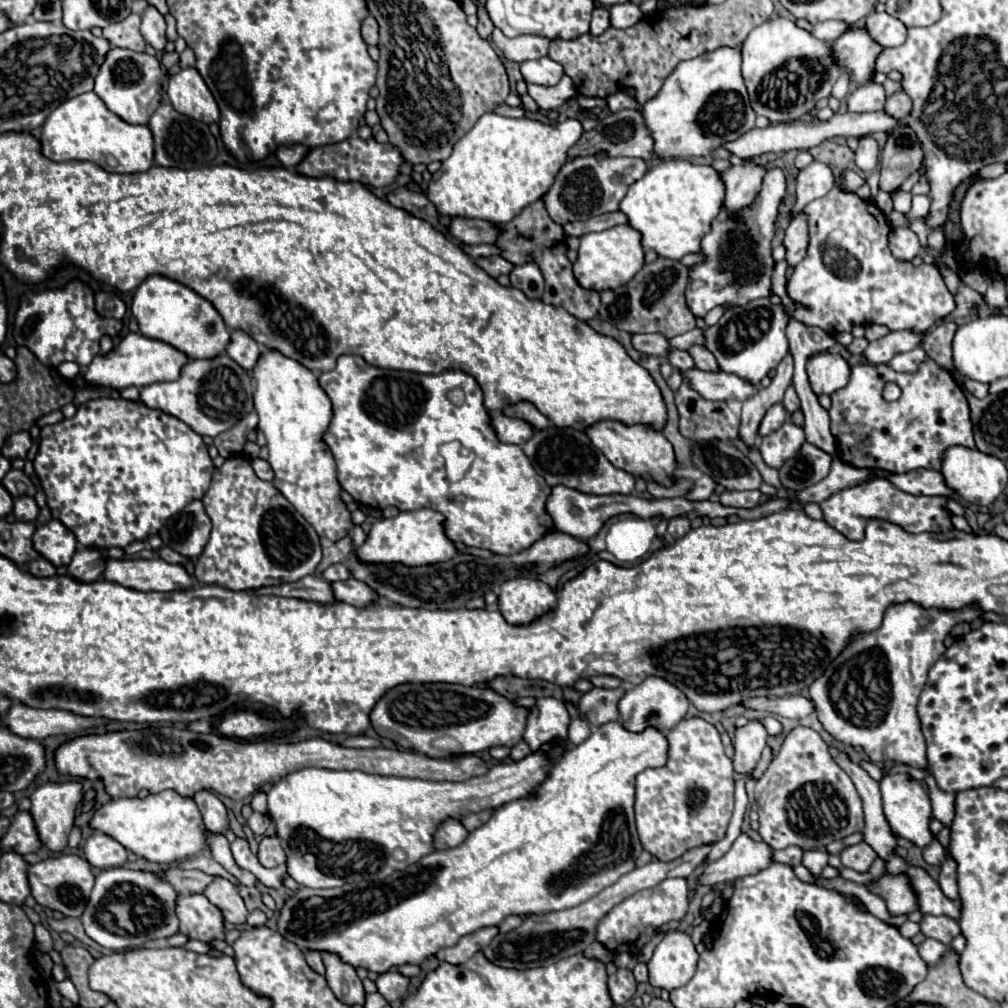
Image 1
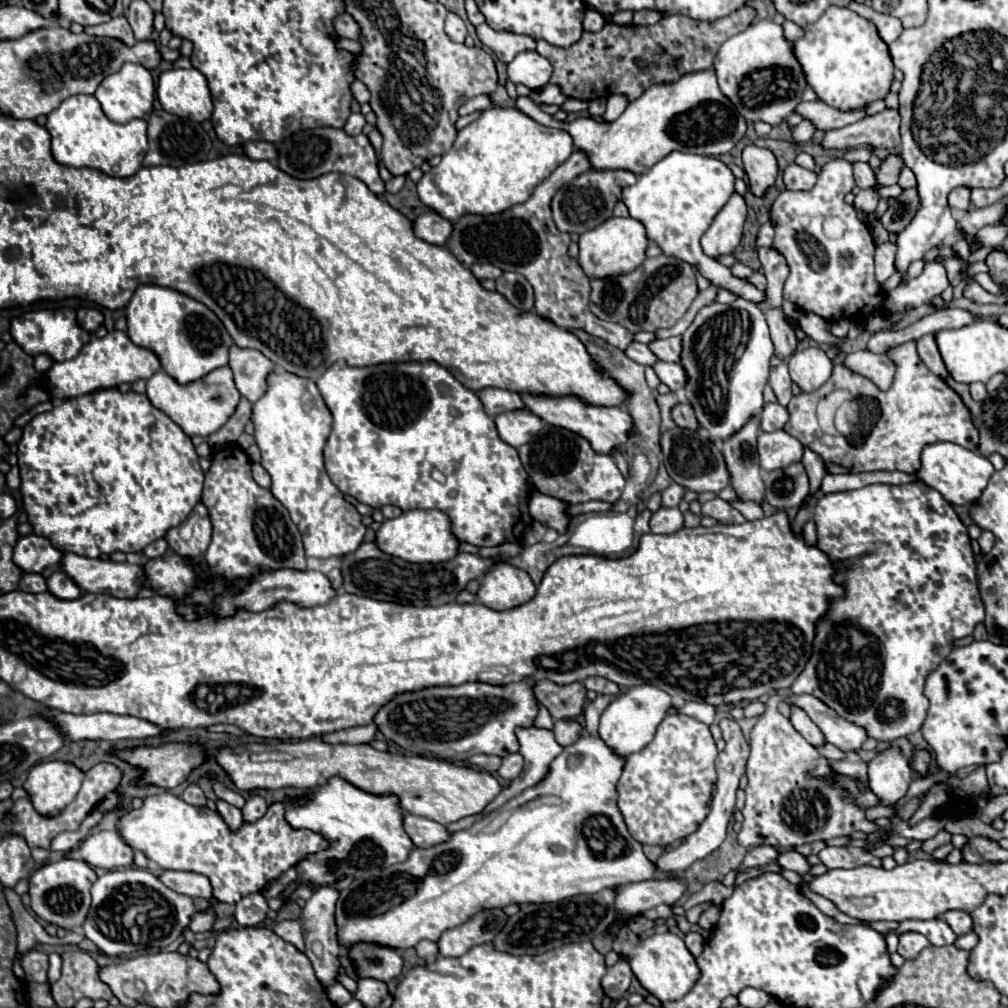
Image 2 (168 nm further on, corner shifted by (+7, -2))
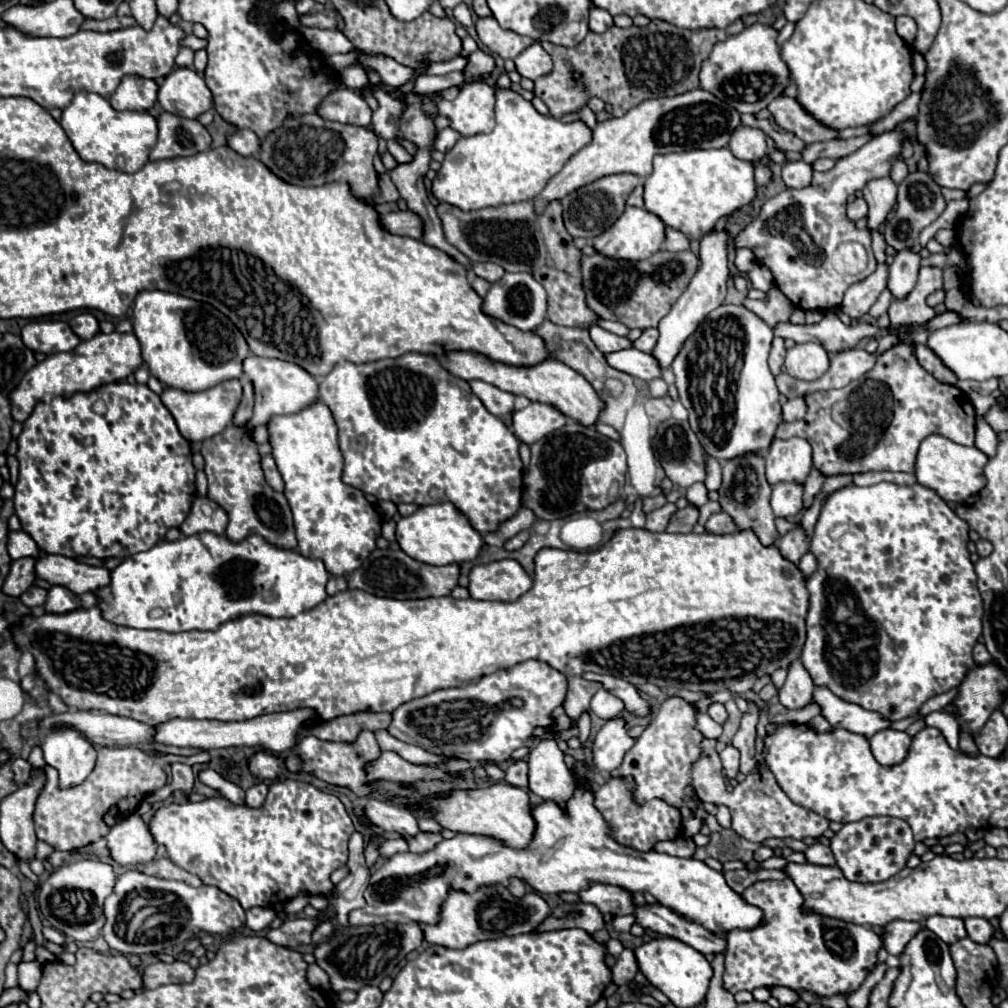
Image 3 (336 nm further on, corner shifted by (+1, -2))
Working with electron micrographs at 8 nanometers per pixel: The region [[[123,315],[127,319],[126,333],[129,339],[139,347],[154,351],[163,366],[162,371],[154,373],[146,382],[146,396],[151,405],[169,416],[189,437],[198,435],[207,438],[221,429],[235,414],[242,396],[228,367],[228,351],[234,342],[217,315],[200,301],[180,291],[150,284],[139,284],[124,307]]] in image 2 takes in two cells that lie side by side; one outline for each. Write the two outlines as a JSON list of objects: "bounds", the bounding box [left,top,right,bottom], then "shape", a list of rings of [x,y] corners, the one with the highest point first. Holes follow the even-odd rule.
[{"bounds":[123,284,234,383],"shape":[[[144,284],[135,289],[123,309],[127,336],[139,345],[157,354],[165,370],[177,383],[201,379],[218,367],[228,366],[228,351],[234,345],[217,315],[200,301],[175,289]]]},{"bounds":[146,366,242,438],"shape":[[[228,366],[218,367],[201,379],[194,379],[185,384],[177,383],[165,370],[159,371],[147,379],[146,396],[153,407],[169,416],[185,434],[202,438],[207,438],[221,429],[231,415],[235,414],[242,398]]]}]

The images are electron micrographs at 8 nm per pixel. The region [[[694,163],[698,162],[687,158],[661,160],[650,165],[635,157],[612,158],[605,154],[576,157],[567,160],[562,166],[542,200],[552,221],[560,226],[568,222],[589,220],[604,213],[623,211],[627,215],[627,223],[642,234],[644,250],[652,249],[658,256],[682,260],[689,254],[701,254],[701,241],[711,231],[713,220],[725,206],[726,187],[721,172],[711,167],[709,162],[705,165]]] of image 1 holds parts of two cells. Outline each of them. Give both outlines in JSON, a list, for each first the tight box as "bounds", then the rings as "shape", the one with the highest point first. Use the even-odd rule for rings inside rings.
[{"bounds":[542,154,650,226],"shape":[[[605,154],[589,155],[587,157],[576,157],[574,160],[567,160],[562,169],[556,174],[554,184],[551,185],[542,200],[544,200],[548,215],[554,223],[562,226],[568,222],[585,221],[591,217],[601,216],[604,213],[611,213],[620,210],[620,201],[626,196],[628,188],[634,182],[639,181],[647,173],[650,164],[635,157],[606,157]]]},{"bounds":[620,158,726,260],"shape":[[[674,158],[652,163],[645,176],[630,185],[626,196],[620,201],[620,211],[627,215],[627,223],[642,234],[644,250],[652,249],[658,256],[668,259],[682,260],[689,254],[701,254],[701,241],[709,231],[715,217],[725,206],[726,187],[722,182],[720,171],[692,159]]]}]

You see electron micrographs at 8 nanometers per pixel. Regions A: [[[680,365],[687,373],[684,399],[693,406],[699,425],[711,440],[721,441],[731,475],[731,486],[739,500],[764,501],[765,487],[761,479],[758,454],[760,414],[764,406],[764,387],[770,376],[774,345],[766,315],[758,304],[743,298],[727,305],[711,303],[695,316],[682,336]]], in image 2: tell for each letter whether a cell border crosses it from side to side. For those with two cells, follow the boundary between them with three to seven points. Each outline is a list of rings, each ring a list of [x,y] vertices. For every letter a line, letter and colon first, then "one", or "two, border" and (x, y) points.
A: two, border (759, 416), (751, 416), (737, 430), (721, 441)

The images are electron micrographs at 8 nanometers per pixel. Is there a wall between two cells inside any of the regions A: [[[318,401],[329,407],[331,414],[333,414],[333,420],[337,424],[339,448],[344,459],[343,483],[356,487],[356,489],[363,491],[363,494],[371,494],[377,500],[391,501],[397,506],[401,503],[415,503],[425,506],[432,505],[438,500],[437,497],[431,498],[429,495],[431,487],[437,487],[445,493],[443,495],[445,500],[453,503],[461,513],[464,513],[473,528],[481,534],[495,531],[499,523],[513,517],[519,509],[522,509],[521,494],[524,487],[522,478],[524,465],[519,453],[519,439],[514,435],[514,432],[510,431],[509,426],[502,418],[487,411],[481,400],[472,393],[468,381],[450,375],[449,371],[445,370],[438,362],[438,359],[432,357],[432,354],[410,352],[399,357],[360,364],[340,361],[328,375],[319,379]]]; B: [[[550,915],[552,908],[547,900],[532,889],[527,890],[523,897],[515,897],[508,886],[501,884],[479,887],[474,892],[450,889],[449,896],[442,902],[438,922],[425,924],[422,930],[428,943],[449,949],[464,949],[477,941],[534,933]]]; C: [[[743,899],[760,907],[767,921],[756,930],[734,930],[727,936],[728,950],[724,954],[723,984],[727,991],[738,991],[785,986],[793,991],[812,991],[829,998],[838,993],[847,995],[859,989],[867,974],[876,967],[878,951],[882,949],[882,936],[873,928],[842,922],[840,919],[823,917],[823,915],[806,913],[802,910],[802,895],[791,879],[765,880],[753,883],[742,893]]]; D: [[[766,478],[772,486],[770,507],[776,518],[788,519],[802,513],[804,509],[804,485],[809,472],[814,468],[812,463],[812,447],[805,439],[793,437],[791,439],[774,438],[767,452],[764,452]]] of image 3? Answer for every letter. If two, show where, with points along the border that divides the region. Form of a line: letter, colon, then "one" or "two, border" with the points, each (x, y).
A: one
B: one
C: one
D: two, border (772, 486), (781, 481), (797, 482), (803, 486)

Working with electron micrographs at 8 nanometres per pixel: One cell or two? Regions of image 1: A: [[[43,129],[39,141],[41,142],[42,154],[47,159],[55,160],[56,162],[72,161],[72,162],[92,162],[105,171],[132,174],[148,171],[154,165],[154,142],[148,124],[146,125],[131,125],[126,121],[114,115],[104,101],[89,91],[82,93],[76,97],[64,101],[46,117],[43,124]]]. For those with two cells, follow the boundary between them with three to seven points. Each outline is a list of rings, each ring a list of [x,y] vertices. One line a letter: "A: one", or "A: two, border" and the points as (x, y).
A: one

